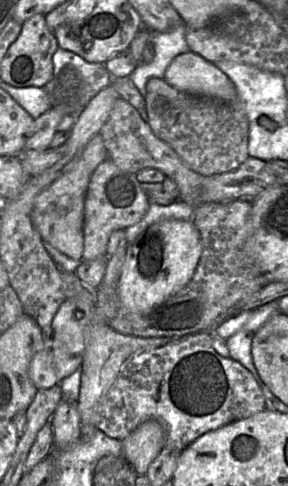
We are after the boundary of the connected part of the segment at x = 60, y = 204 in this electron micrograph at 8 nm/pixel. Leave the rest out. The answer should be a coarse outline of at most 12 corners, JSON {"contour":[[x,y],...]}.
{"contour":[[101,134],[34,200],[43,241],[83,258],[84,207],[108,152]]}

